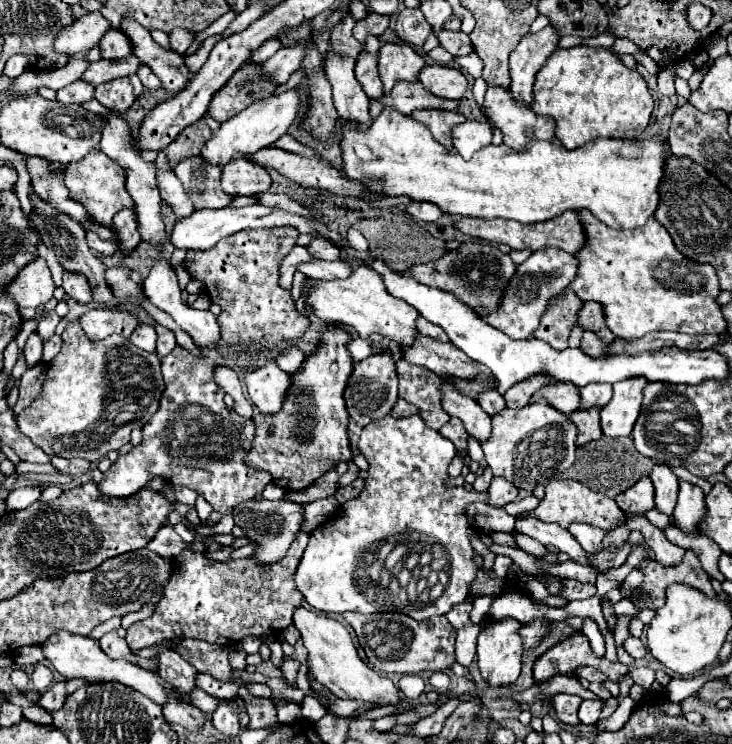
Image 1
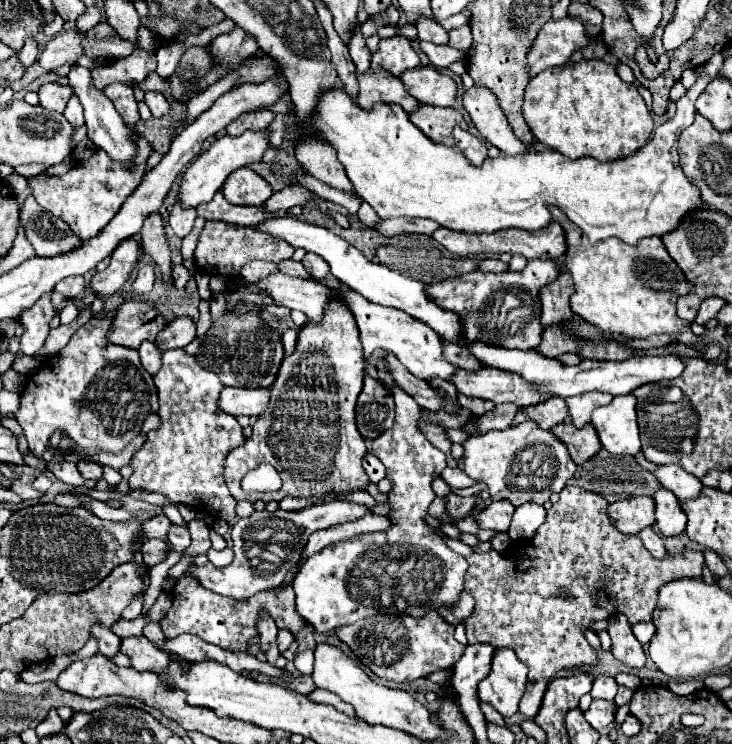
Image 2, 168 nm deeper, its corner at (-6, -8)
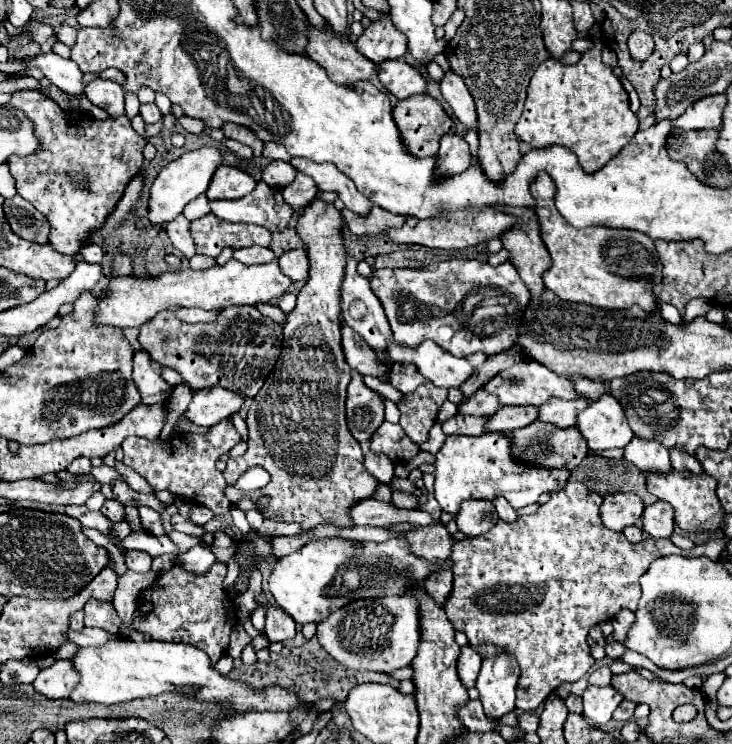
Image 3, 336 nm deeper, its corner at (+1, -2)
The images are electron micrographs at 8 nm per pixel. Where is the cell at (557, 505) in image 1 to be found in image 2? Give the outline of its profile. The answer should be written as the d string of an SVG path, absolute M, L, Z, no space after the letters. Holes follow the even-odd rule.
M565 486L559 502L547 510L543 528L539 528L529 544L523 544L525 560L511 552L509 556L495 556L493 550L467 558L469 570L465 576L465 590L475 598L475 610L465 620L467 644L489 642L495 648L507 646L515 650L517 658L529 668L527 690L519 704L519 711L529 719L539 712L541 698L557 670L587 664L587 640L583 638L583 630L597 633L591 628L591 620L603 620L615 612L623 612L631 626L637 622L651 622L657 590L663 584L681 578L701 578L701 566L705 562L701 552L681 552L677 556L667 556L665 560L655 560L643 548L639 536L627 536L611 524L607 506L607 500L595 492L579 486ZM559 586L569 590L569 598L559 596Z

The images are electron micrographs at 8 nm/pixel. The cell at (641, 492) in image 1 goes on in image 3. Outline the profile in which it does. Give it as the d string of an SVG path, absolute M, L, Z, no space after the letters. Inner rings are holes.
M618 492L604 498L600 506L600 516L606 528L622 532L624 528L636 524L636 520L642 516L642 510L644 510L644 504L640 496Z

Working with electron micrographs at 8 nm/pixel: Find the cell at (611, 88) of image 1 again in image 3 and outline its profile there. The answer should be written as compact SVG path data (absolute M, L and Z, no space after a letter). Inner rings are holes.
M600 46L582 52L574 66L566 66L554 58L542 62L530 80L526 106L514 130L532 148L558 144L576 152L586 174L600 170L638 132L638 118L628 106L628 94L612 68L602 62L600 52Z

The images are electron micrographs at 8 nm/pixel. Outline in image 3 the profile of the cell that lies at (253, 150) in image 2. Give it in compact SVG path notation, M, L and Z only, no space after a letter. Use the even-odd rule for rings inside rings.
M200 148L196 152L186 152L182 154L178 160L170 162L164 170L160 170L160 174L156 176L152 188L150 188L150 198L148 198L148 220L150 224L168 224L172 222L172 218L176 218L178 214L182 214L184 206L198 198L202 192L206 192L212 174L216 172L216 168L222 164L222 154L218 148Z

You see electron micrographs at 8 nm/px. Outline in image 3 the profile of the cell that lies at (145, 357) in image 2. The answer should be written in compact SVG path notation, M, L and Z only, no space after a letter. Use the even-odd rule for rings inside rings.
M148 352L134 354L132 380L142 392L142 404L156 404L156 402L168 398L170 386L160 378L158 372L154 372Z

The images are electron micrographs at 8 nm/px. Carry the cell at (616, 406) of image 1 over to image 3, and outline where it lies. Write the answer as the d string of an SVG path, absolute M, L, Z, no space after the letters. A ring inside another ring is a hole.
M604 394L582 410L576 426L590 450L624 448L634 438L634 432L626 426L624 410L612 394Z

